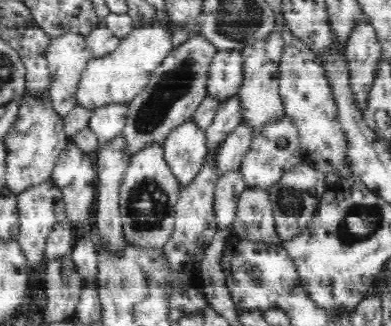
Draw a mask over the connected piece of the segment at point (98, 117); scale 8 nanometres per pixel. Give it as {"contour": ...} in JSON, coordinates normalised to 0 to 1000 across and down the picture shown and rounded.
{"contour":[[[325,322],[253,328],[235,340],[225,390],[243,408],[256,445],[269,445],[315,408],[325,362]]]}

